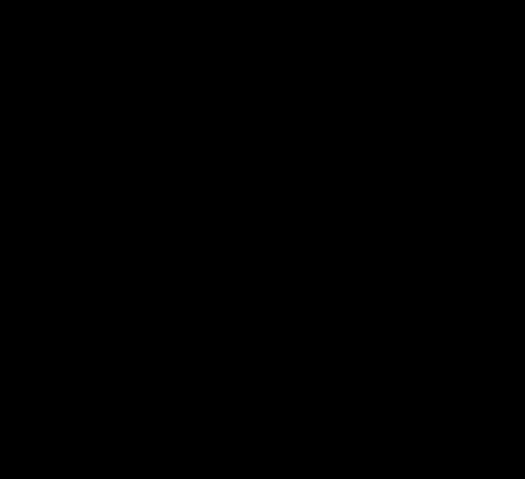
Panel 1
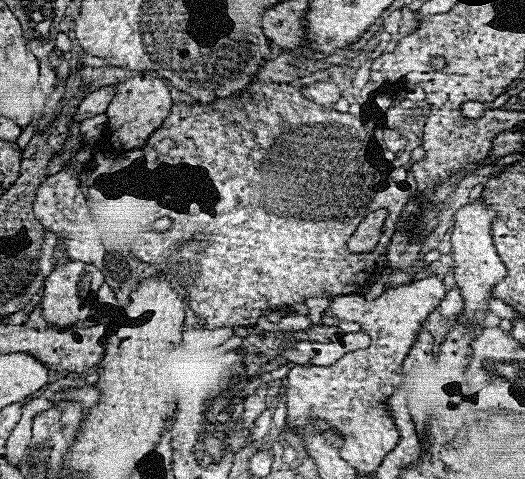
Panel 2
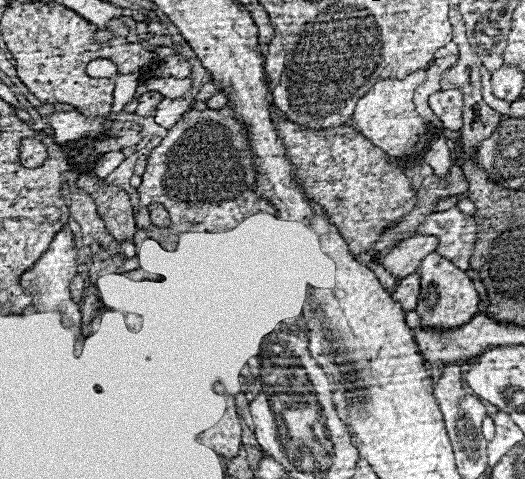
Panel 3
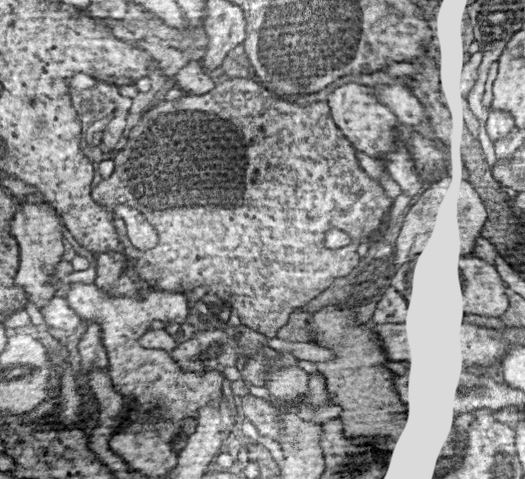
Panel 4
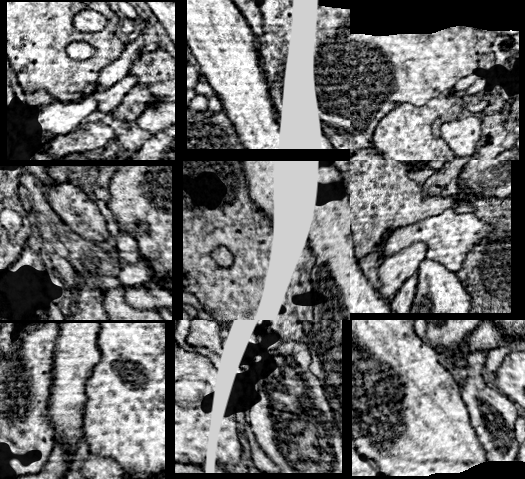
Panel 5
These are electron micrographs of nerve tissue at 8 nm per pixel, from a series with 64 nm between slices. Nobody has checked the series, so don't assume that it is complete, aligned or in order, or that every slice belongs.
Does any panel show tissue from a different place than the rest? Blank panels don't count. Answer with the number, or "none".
none

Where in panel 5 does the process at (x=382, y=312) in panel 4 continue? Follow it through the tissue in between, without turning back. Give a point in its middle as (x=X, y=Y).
(x=403, y=301)

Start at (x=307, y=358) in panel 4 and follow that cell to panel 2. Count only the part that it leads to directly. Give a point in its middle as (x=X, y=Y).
(x=193, y=341)

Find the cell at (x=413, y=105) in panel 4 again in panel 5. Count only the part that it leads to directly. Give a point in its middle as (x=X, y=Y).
(x=463, y=136)

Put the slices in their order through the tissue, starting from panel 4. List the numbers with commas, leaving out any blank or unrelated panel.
4, 2, 3, 5

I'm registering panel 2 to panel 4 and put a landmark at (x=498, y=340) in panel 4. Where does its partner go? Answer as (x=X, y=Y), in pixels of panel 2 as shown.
(x=55, y=345)

